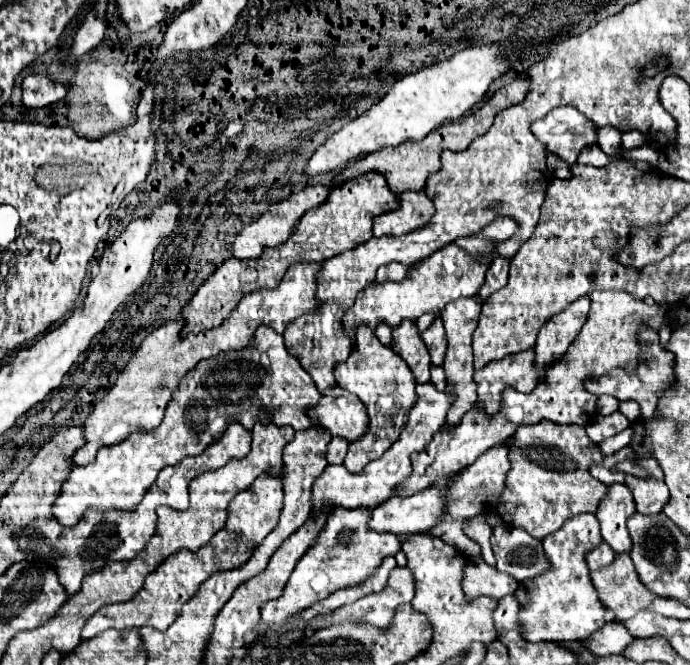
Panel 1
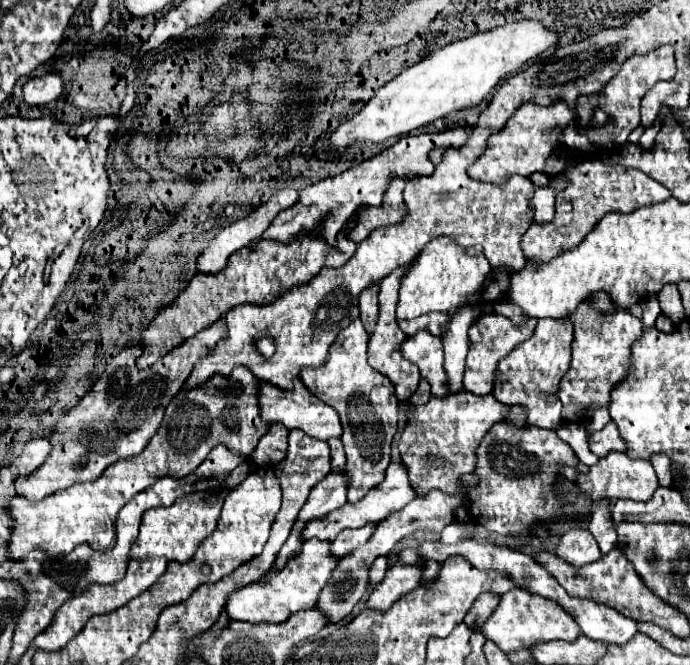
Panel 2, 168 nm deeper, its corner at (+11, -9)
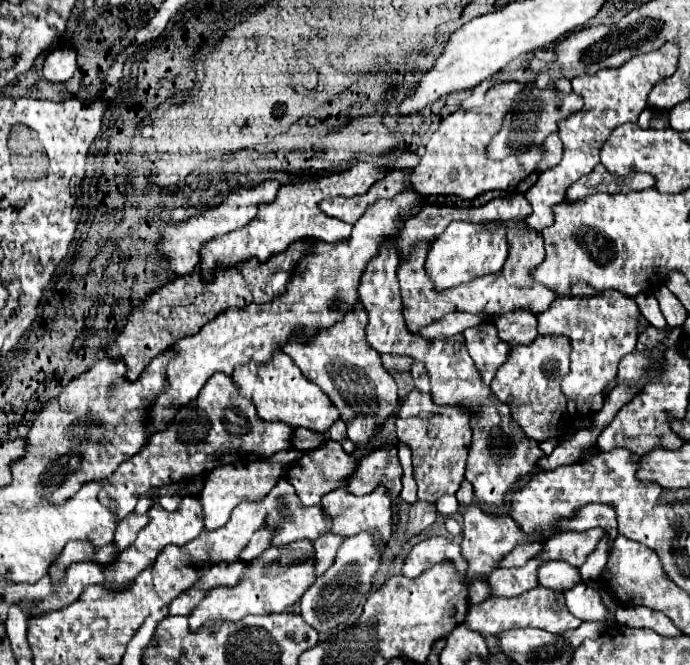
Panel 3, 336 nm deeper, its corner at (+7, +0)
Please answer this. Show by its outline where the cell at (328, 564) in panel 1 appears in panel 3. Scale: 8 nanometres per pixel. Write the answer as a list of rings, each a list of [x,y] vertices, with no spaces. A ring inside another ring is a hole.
[[[310,540],[268,548],[268,552],[262,552],[248,564],[246,574],[236,582],[236,586],[218,586],[204,596],[204,600],[188,614],[190,632],[198,632],[214,622],[238,622],[250,614],[288,612],[288,608],[292,608],[292,604],[298,602],[300,596],[314,584],[312,568],[314,544]]]

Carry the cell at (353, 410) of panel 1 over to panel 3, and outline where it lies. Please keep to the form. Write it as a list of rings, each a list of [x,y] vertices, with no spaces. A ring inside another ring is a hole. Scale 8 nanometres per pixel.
[[[276,350],[272,360],[256,364],[248,362],[242,366],[236,366],[232,372],[232,380],[238,388],[238,392],[248,398],[262,420],[266,422],[284,422],[292,428],[308,428],[314,432],[326,432],[332,422],[336,422],[340,416],[336,412],[336,406],[330,402],[324,392],[310,380],[302,376],[302,372],[292,364],[292,358],[284,354],[282,350]]]

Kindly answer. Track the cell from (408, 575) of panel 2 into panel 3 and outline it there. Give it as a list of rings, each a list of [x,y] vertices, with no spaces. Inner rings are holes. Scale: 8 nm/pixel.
[[[436,536],[422,540],[412,548],[410,556],[404,562],[404,574],[418,578],[422,572],[426,572],[428,568],[440,562],[452,562],[458,576],[466,576],[468,572],[468,562],[460,552],[460,542],[458,540],[454,542],[452,538]]]

